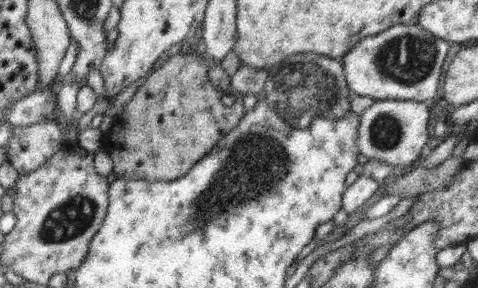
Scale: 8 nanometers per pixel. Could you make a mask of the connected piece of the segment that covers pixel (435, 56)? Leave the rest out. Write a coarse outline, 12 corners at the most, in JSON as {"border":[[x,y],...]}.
{"border":[[418,25],[358,41],[353,94],[429,104],[454,49]]}

